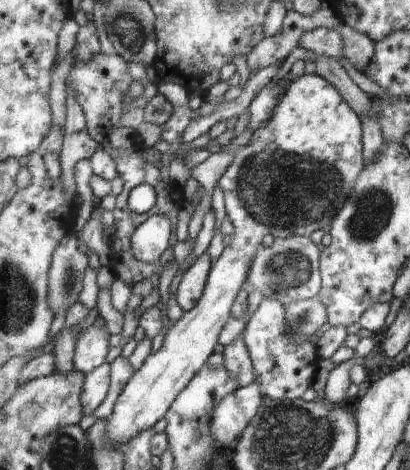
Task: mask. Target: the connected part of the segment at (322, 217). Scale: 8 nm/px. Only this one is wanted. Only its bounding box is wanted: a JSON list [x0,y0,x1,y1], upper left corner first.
[105,73,366,448]

